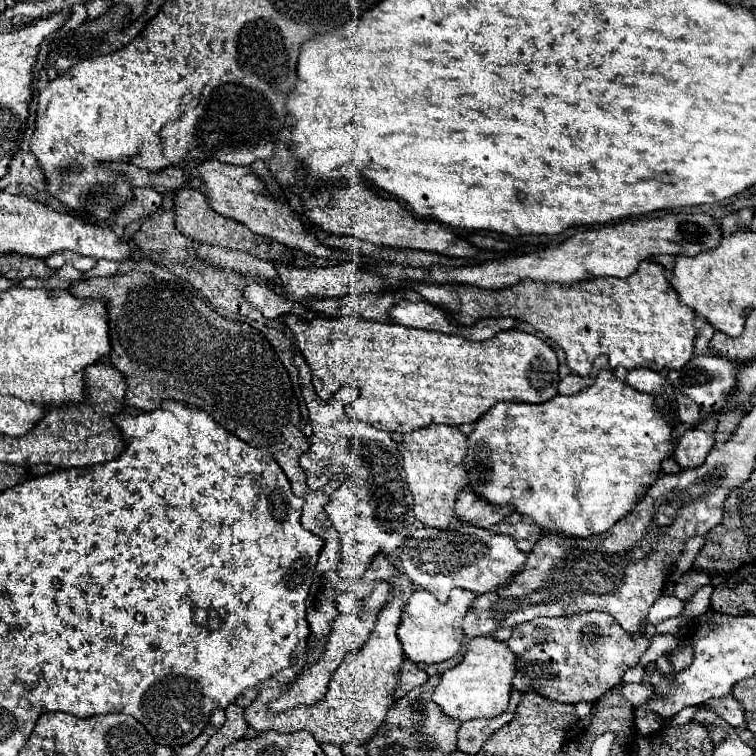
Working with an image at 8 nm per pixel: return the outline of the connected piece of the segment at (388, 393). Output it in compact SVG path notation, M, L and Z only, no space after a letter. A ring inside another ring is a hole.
M284 315L282 323L286 327L292 325L290 329L294 329L294 339L312 371L312 383L318 389L318 397L324 401L338 399L344 405L346 415L362 419L376 429L410 433L430 423L458 427L474 423L498 401L542 403L556 395L558 375L554 349L542 339L516 329L502 331L494 339L482 343L472 343L458 335L442 335L426 329L410 329L398 323L378 323L354 317L314 317L306 323L296 321L294 315Z

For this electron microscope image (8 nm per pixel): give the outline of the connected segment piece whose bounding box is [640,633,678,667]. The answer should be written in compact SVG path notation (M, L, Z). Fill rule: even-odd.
M656 633L656 635L650 639L650 647L642 653L640 665L646 667L646 665L654 663L654 659L656 659L658 655L672 653L672 651L676 649L676 645L678 645L678 639L676 639L674 635L660 635L660 633Z

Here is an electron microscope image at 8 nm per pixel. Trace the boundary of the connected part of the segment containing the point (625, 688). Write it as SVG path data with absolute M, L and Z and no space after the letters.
M640 681L638 685L632 683L632 685L622 685L622 695L634 705L634 707L640 707L640 705L646 705L652 695L654 695L654 687L650 683L644 683Z

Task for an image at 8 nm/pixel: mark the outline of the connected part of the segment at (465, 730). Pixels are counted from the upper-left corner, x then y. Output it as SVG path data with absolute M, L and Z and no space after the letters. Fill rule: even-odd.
M512 691L510 697L510 705L508 709L502 713L502 717L494 717L494 719L470 719L464 721L460 731L458 731L458 749L470 755L476 755L478 749L482 747L482 743L494 733L498 731L502 725L506 725L508 721L512 721L518 703L522 701L522 693L520 691Z

